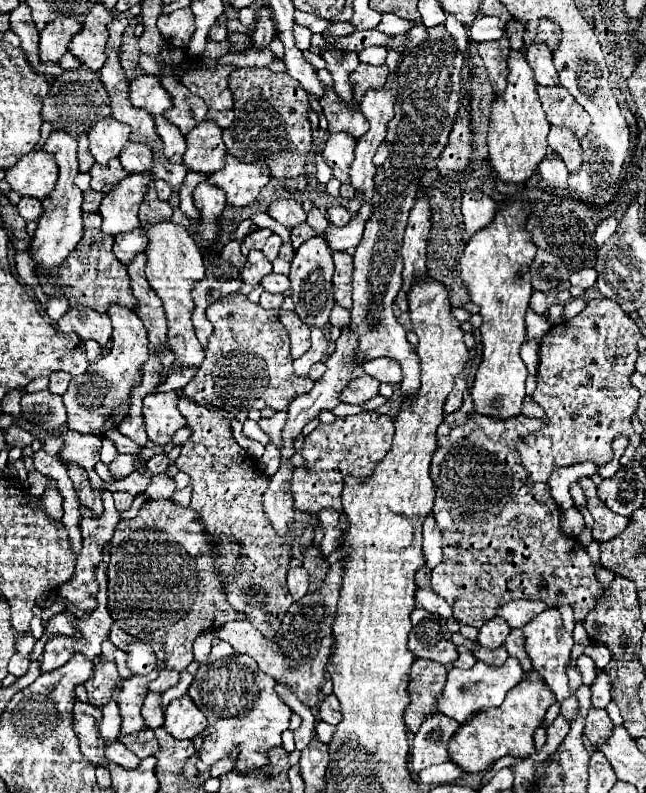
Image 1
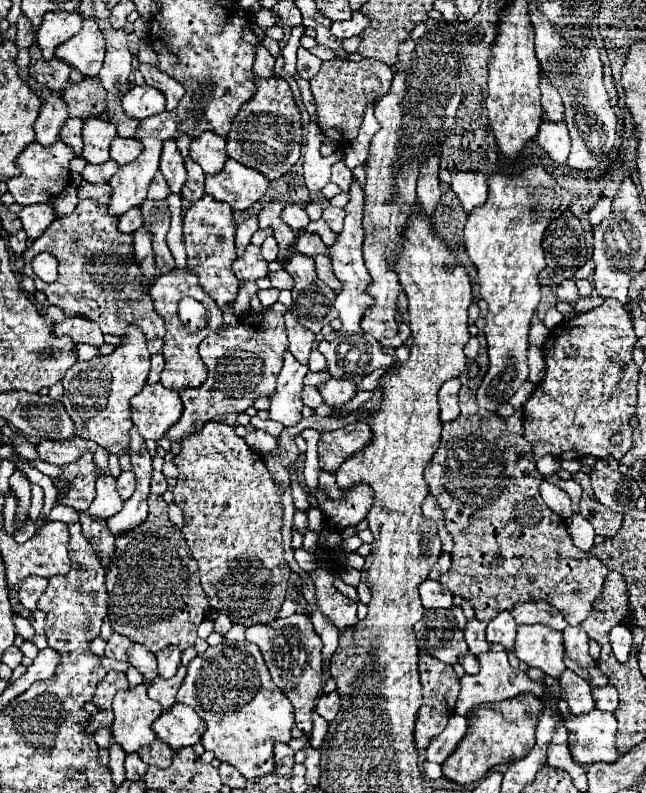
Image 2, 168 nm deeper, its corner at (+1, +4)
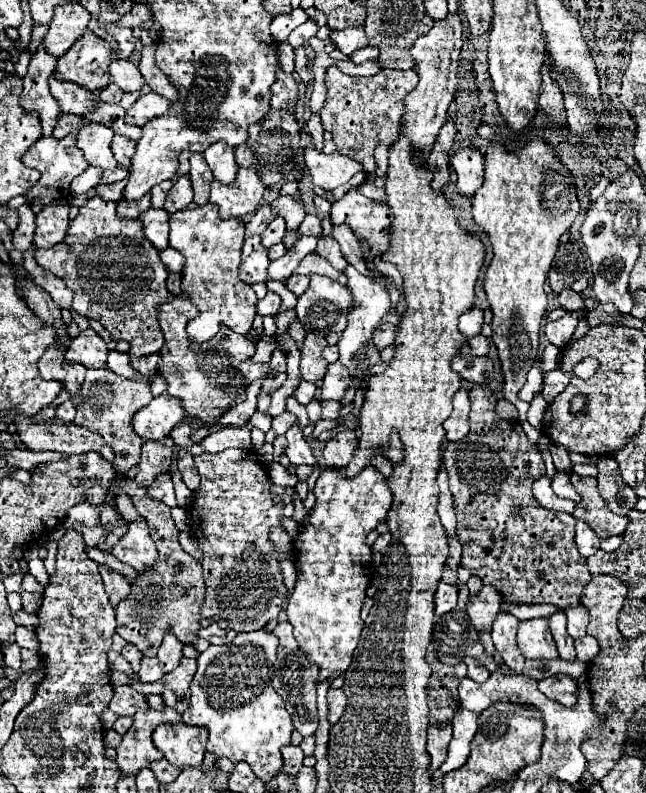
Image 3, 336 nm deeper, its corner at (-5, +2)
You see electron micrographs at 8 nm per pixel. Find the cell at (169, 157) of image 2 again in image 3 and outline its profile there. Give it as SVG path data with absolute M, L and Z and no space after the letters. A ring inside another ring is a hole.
M180 175L176 179L176 185L170 189L170 193L166 197L164 209L168 213L176 213L180 209L186 209L190 203L192 203L192 185L190 185L190 179L188 179L188 175Z

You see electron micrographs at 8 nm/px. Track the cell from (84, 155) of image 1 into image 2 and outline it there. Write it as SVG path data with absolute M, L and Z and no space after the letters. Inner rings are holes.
M68 119L66 127L62 129L62 141L72 147L76 157L82 155L82 119Z

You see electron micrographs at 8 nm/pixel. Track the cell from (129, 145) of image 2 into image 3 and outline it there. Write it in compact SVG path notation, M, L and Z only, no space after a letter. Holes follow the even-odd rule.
M114 135L114 139L112 139L112 153L114 153L116 161L126 169L130 167L134 147L136 147L136 141L132 141L132 139L124 137L124 135Z

